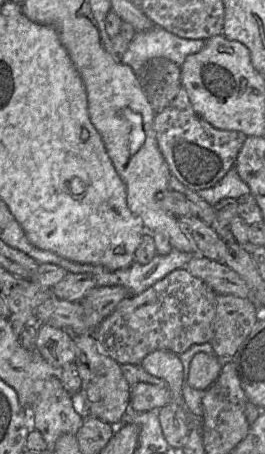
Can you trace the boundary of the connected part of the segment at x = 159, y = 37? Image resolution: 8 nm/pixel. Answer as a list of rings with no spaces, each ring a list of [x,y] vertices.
[[[154,25],[149,30],[135,33],[121,62],[130,66],[142,80],[143,69],[151,59],[163,57],[182,66],[189,55],[202,50],[205,42],[203,39],[183,38]]]

